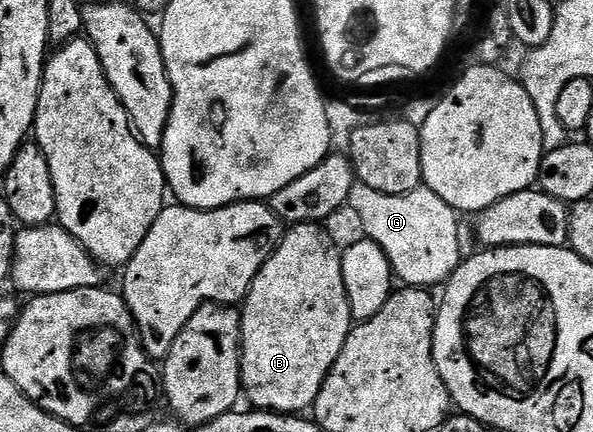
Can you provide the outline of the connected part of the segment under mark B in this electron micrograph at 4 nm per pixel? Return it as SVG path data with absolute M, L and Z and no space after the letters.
M296 223L288 226L283 233L283 240L275 246L275 250L265 261L263 268L257 273L253 285L249 289L246 299L241 304L241 322L243 324L243 337L241 340L241 387L251 398L250 406L261 411L273 411L276 413L303 413L306 409L314 408L317 401L317 393L321 393L321 385L325 377L329 377L329 369L337 361L341 349L350 333L353 320L349 309L349 297L345 293L345 281L341 273L341 261L343 256L341 250L333 243L329 233L323 225L317 223Z

